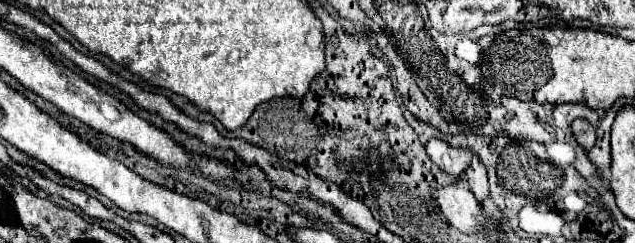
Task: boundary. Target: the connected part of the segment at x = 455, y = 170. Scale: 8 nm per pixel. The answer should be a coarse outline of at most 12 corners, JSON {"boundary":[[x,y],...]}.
{"boundary":[[438,138],[426,144],[430,160],[448,176],[460,178],[470,166],[464,148]]}

